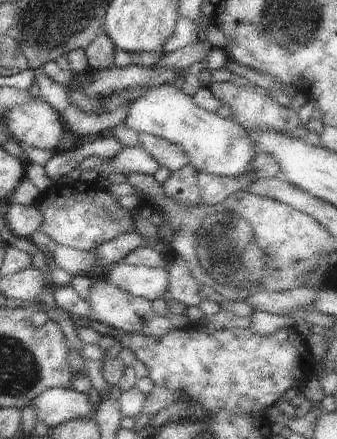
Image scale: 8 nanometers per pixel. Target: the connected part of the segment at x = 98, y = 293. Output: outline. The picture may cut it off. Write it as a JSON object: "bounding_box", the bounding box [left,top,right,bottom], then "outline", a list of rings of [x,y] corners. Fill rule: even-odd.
{"bounding_box":[88,273,156,334],"outline":[[[101,273],[88,302],[93,318],[122,333],[138,334],[156,317],[149,300],[135,297],[105,281]]]}

